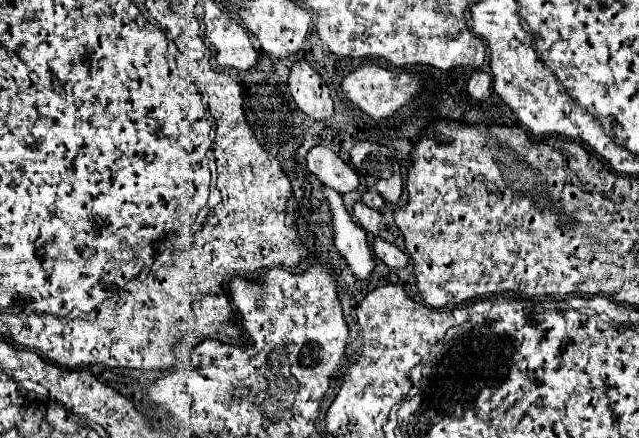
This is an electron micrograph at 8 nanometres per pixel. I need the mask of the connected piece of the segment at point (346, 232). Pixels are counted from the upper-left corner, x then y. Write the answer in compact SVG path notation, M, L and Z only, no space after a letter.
M324 186L324 196L328 200L328 208L332 212L332 228L334 228L334 246L346 258L356 278L366 280L374 270L372 252L368 248L366 232L350 218L344 208L342 194Z

